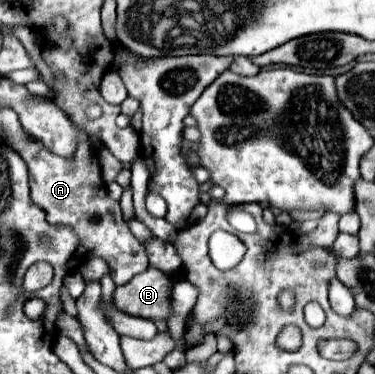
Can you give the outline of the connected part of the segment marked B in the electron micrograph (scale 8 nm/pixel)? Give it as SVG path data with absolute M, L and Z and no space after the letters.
M149 267L135 275L127 285L115 289L115 305L129 315L145 319L163 319L171 315L171 279L167 273Z

